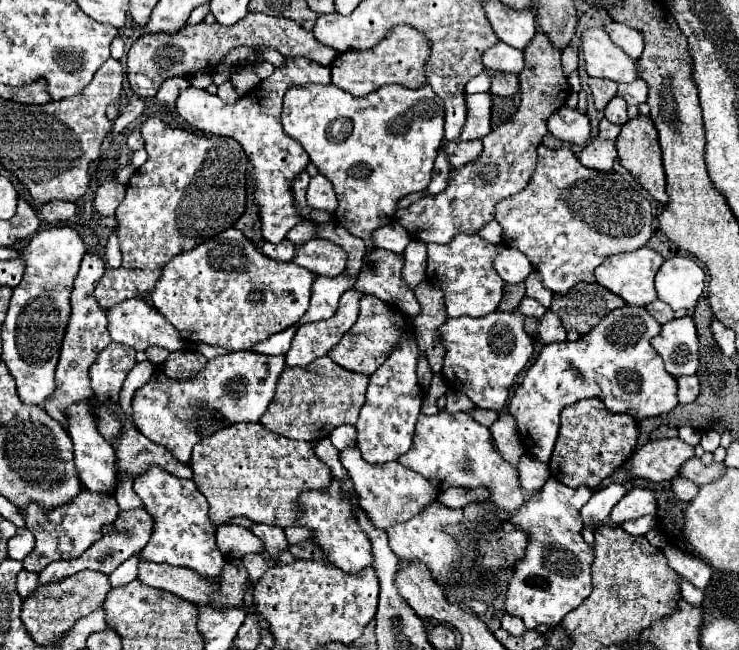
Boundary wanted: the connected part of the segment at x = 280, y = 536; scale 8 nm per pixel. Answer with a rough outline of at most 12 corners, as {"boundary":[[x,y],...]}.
{"boundary":[[270,524],[250,528],[264,550],[280,566],[280,554],[288,550],[284,530]]}

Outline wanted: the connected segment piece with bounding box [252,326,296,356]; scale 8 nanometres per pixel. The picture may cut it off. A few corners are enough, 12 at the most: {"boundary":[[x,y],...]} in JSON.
{"boundary":[[290,326],[278,336],[270,336],[252,350],[260,354],[286,354],[296,328]]}

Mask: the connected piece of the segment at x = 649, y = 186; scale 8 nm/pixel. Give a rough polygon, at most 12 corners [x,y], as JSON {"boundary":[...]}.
{"boundary":[[650,116],[622,126],[620,164],[668,204],[658,132]]}

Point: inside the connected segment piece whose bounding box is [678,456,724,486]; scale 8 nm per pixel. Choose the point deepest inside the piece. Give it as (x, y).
(694, 469)

